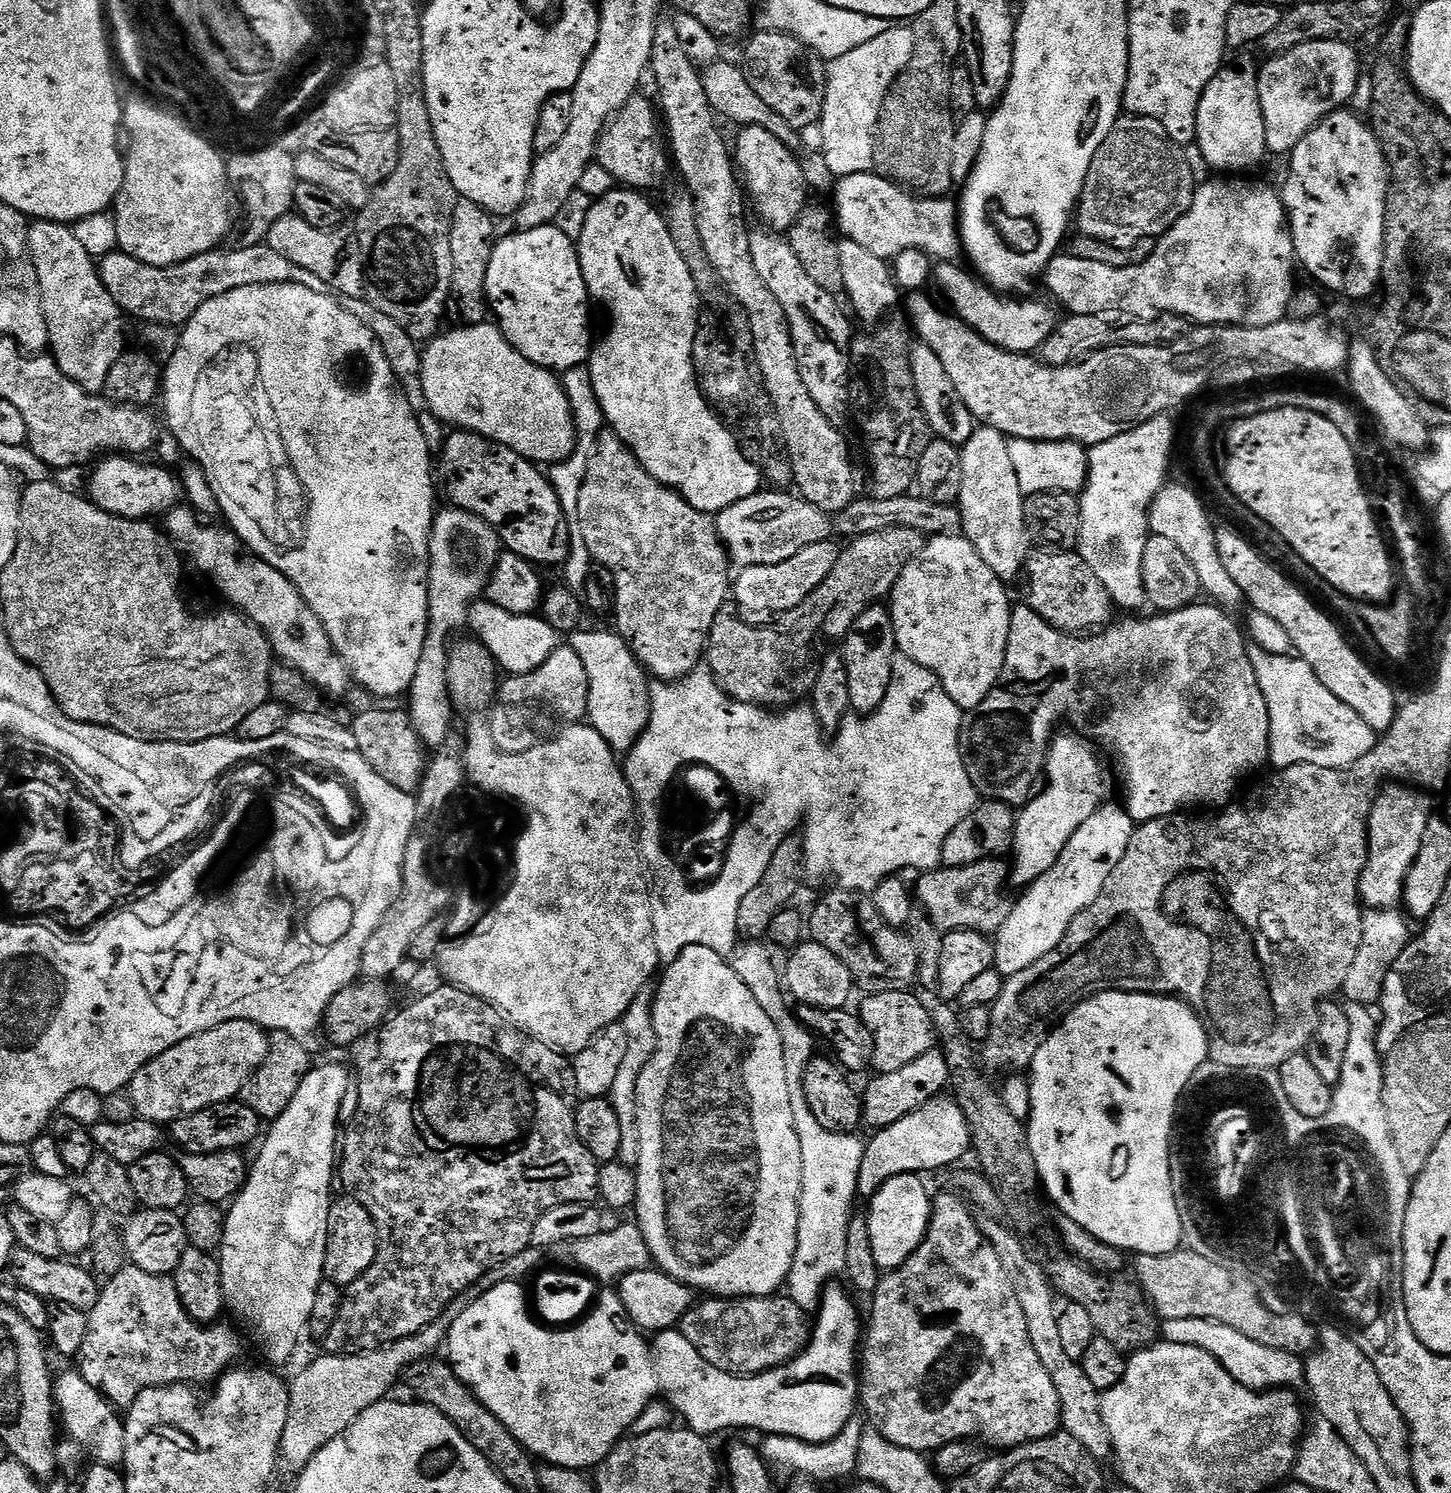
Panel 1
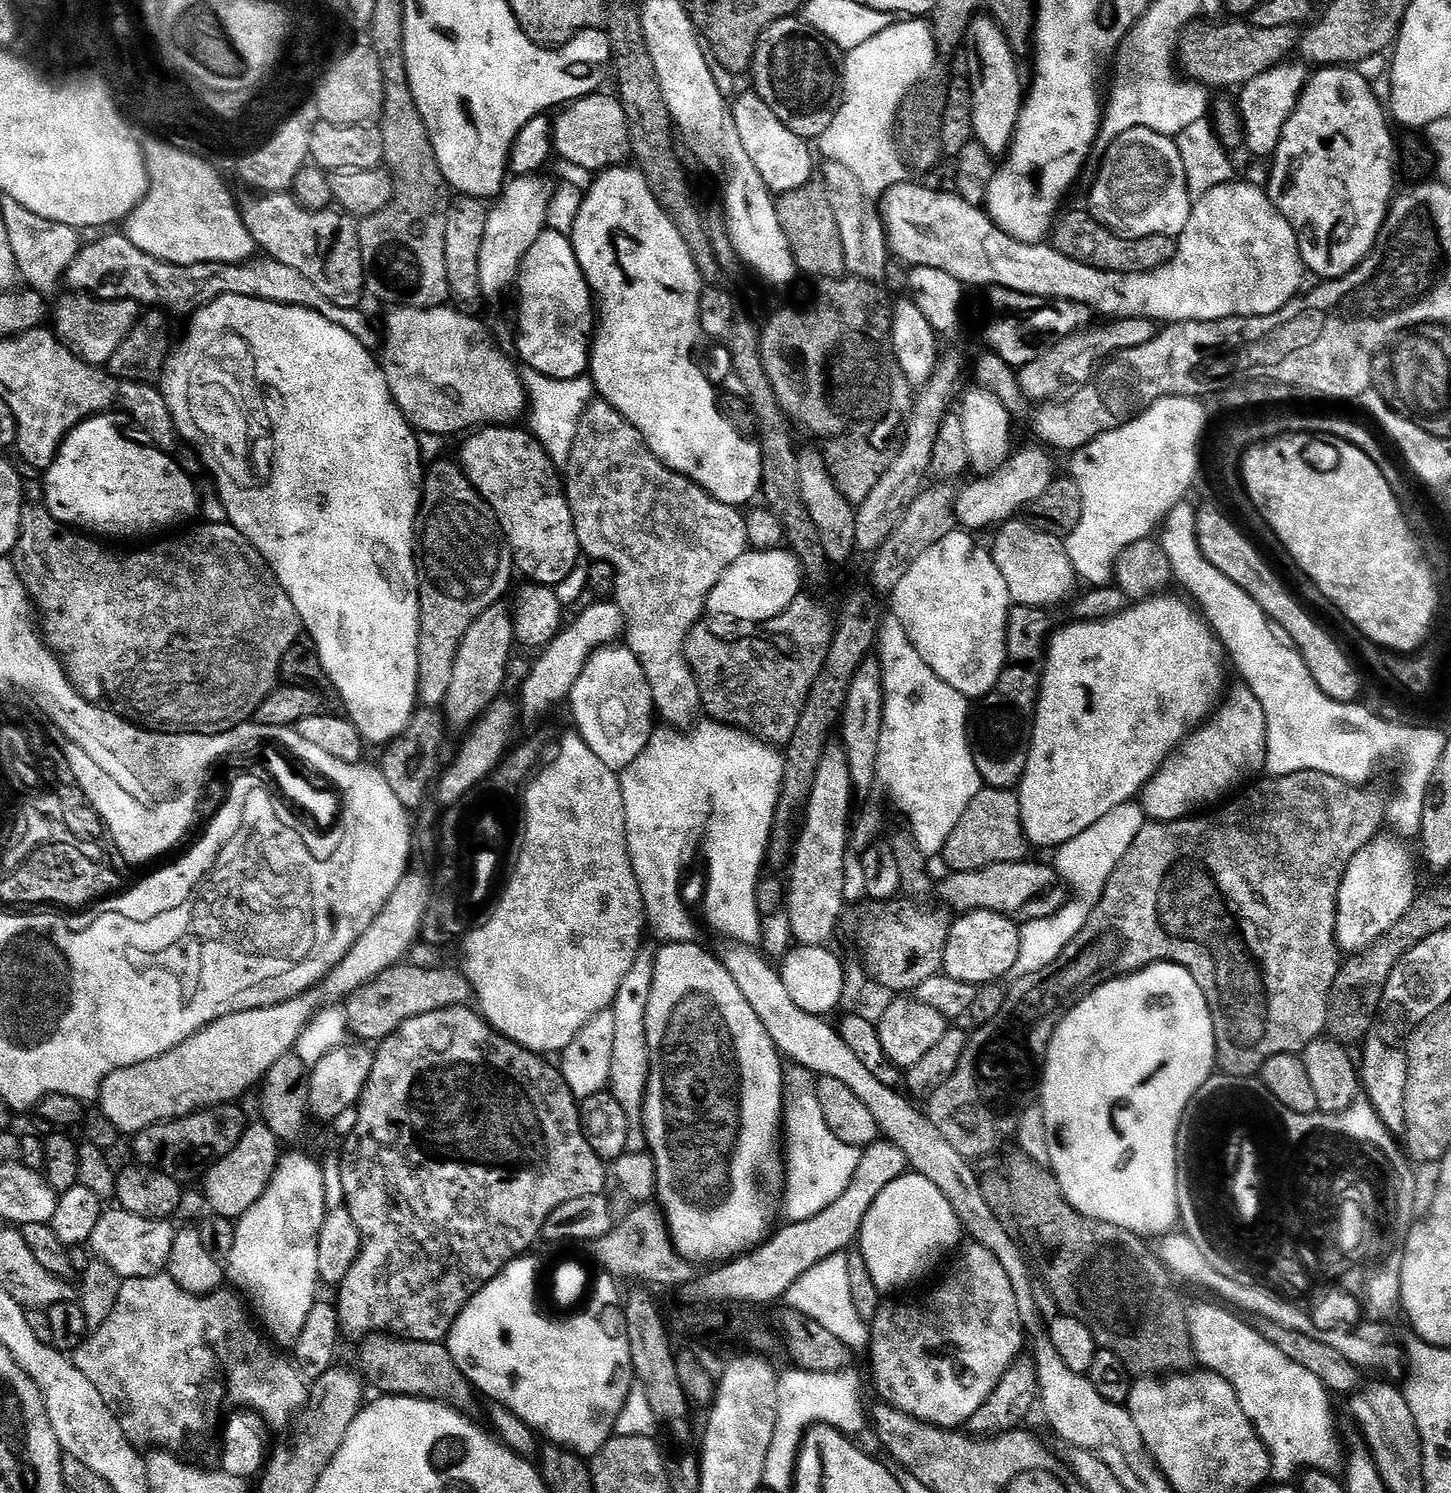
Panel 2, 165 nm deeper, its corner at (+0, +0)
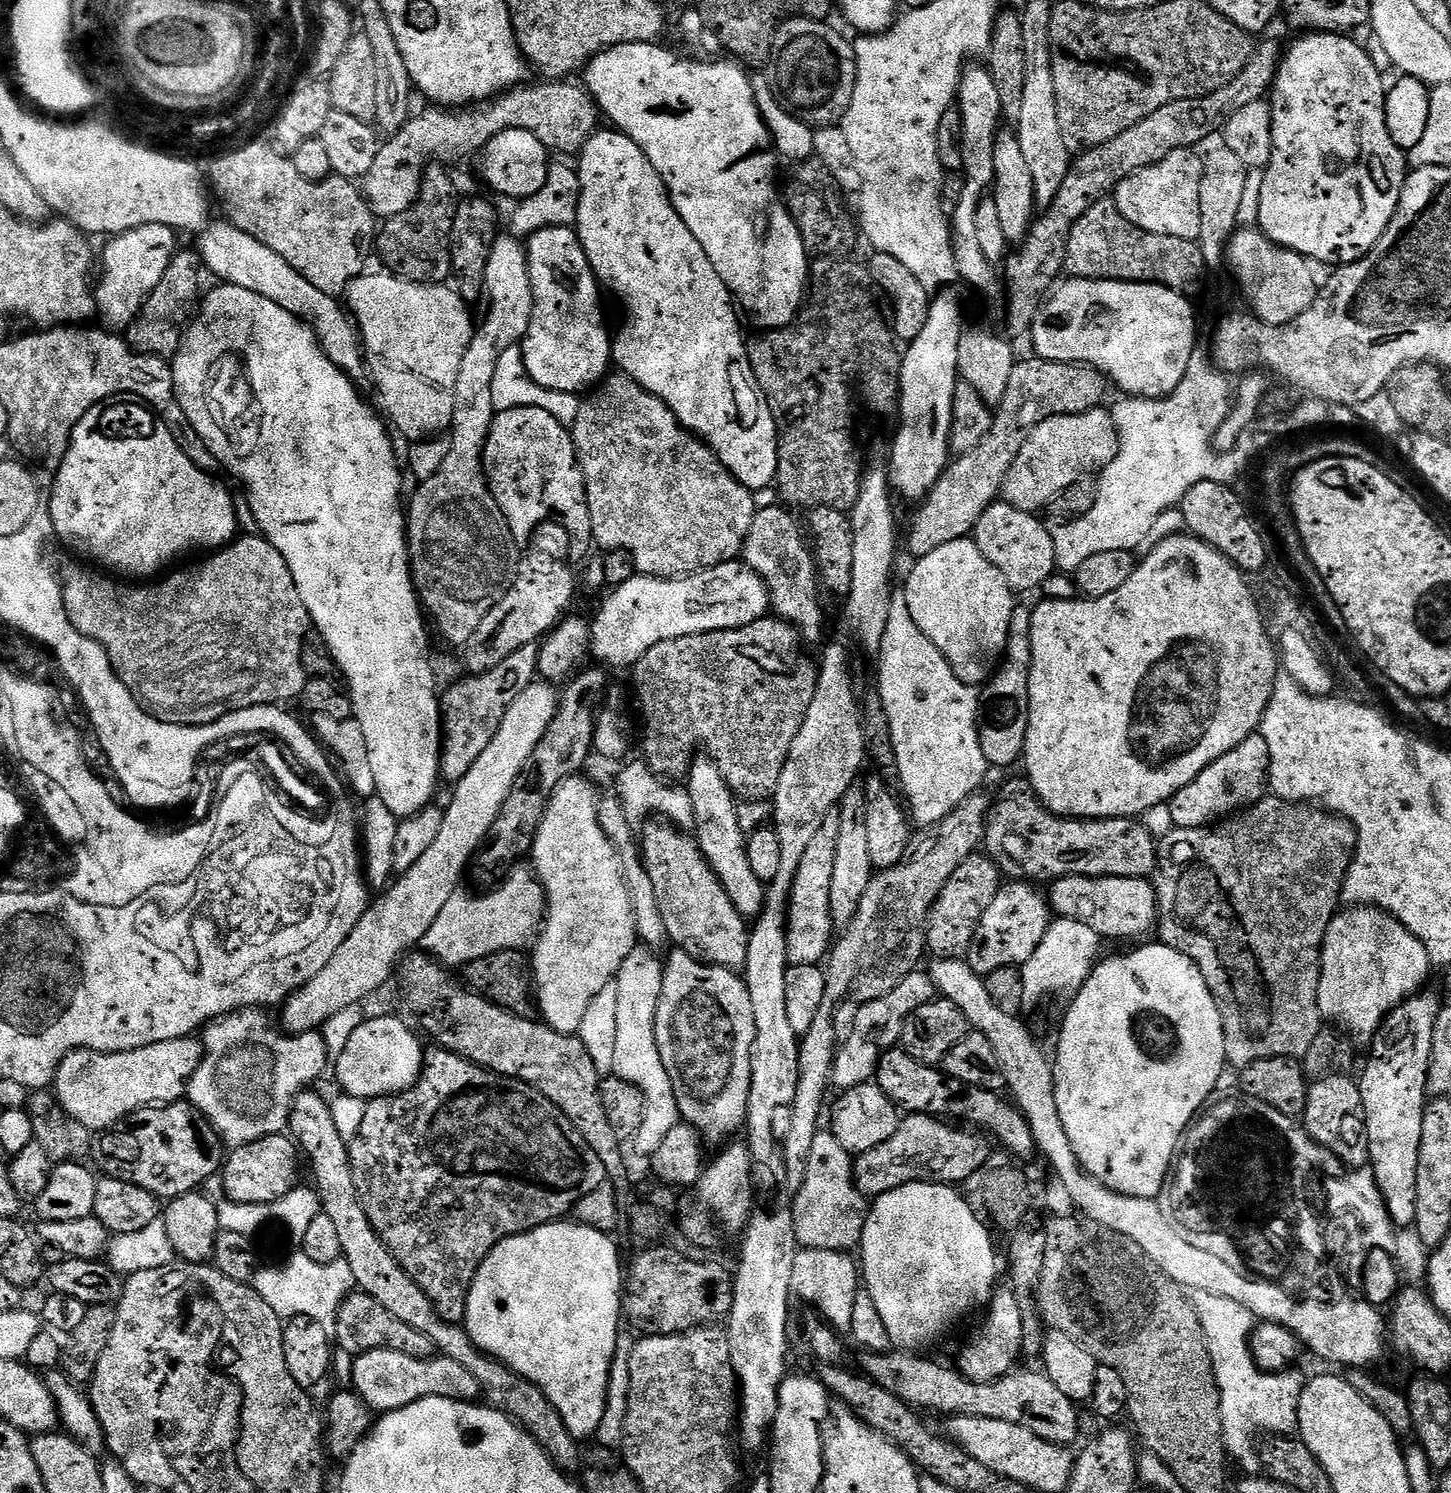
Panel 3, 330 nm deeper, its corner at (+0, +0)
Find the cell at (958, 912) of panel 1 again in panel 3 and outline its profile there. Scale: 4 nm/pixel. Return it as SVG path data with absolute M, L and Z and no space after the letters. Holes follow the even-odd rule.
M1063 876L1060 880L1051 881L1046 895L1048 903L1057 917L1082 922L1082 926L1090 926L1094 934L1098 934L1101 941L1128 940L1131 936L1144 936L1155 929L1158 924L1160 907L1156 897L1156 885L1148 878L1090 878L1089 876Z

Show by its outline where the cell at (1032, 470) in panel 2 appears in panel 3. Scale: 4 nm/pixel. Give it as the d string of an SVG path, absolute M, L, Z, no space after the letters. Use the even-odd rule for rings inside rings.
M1098 407L1082 414L1054 415L1039 423L1027 436L1018 457L1007 471L1001 488L1003 501L1023 512L1034 514L1042 507L1045 509L1074 482L1103 471L1116 457L1120 446L1115 417L1105 410Z

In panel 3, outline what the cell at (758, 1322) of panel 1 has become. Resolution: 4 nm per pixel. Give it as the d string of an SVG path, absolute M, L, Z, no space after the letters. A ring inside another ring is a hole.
M889 1350L886 1352L865 1351L863 1375L874 1381L878 1386L890 1390L898 1399L904 1400L918 1410L926 1408L930 1412L941 1412L941 1417L973 1416L974 1418L999 1418L1002 1422L1018 1422L1022 1426L1032 1428L1038 1438L1046 1438L1048 1442L1065 1446L1075 1445L1076 1435L1080 1432L1080 1416L1076 1413L1077 1405L1043 1371L1020 1372L1013 1370L1007 1372L1002 1378L994 1382L974 1382L966 1378L955 1367L947 1368L936 1360L927 1360L927 1355L917 1354L912 1350Z

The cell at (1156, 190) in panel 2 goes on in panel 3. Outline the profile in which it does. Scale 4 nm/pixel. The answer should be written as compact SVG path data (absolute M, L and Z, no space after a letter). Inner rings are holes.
M1191 148L1174 150L1154 166L1146 166L1117 186L1114 199L1122 218L1134 222L1147 232L1170 234L1174 238L1197 241L1201 227L1202 211L1199 191L1203 168L1199 155Z

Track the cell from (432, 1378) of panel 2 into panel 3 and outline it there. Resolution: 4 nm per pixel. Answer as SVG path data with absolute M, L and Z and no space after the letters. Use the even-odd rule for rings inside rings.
M354 1290L348 1295L338 1310L334 1344L339 1351L341 1348L342 1351L349 1352L349 1357L352 1358L366 1354L370 1350L382 1350L383 1348L398 1350L398 1354L410 1354L414 1358L423 1360L437 1355L434 1342L430 1342L426 1334L414 1330L414 1326L406 1326L406 1322L394 1318L390 1310L385 1310L379 1302L374 1302L370 1294L359 1290Z

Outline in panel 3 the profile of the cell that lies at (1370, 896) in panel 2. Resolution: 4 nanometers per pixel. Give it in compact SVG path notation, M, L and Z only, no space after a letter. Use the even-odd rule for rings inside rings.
M1348 906L1337 911L1330 922L1324 939L1320 959L1320 982L1318 984L1318 1006L1321 1017L1333 1025L1341 1024L1349 1037L1357 1036L1365 1042L1371 1041L1380 1030L1387 1016L1404 1000L1409 1000L1425 987L1428 971L1434 965L1426 954L1426 946L1398 920L1381 908L1371 906Z

